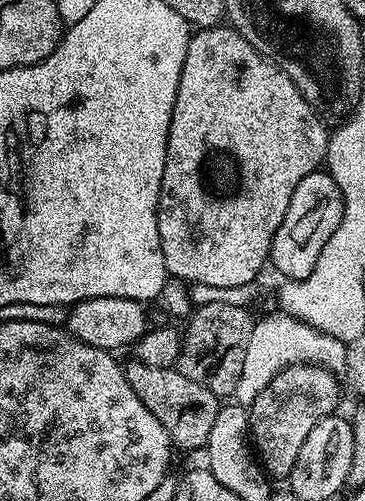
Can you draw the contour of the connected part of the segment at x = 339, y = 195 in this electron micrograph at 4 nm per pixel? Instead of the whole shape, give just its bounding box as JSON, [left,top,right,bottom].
[270,171,343,279]

